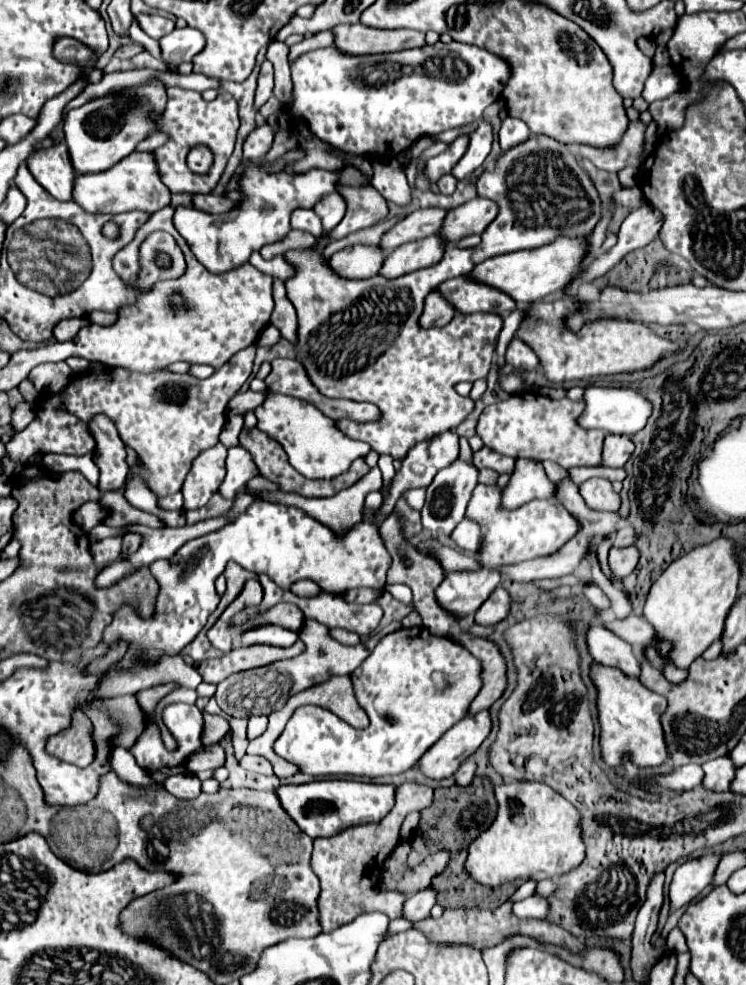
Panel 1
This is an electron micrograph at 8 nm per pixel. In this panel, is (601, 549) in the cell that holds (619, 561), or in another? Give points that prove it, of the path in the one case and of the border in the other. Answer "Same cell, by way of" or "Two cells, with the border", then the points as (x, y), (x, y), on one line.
Two cells, with the border (613, 546), (610, 548), (609, 552), (609, 565), (615, 577), (619, 580), (622, 580)

